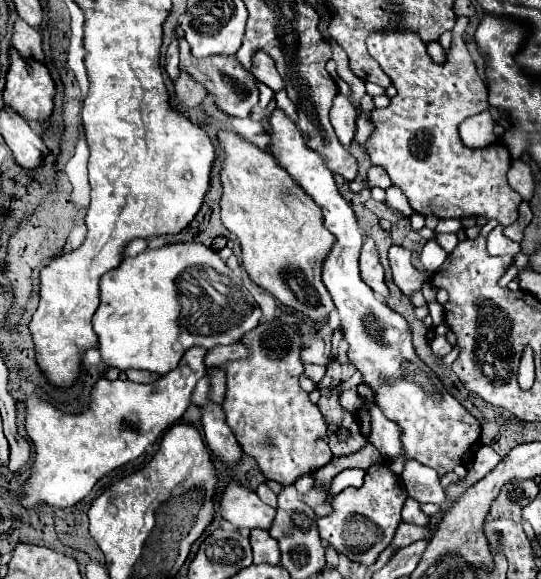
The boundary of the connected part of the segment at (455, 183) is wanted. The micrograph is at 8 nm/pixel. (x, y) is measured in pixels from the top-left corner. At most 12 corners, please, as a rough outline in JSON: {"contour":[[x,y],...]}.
{"contour":[[457,17],[445,65],[413,29],[369,33],[397,97],[365,149],[417,213],[507,227],[507,147],[465,147],[489,109]]}

